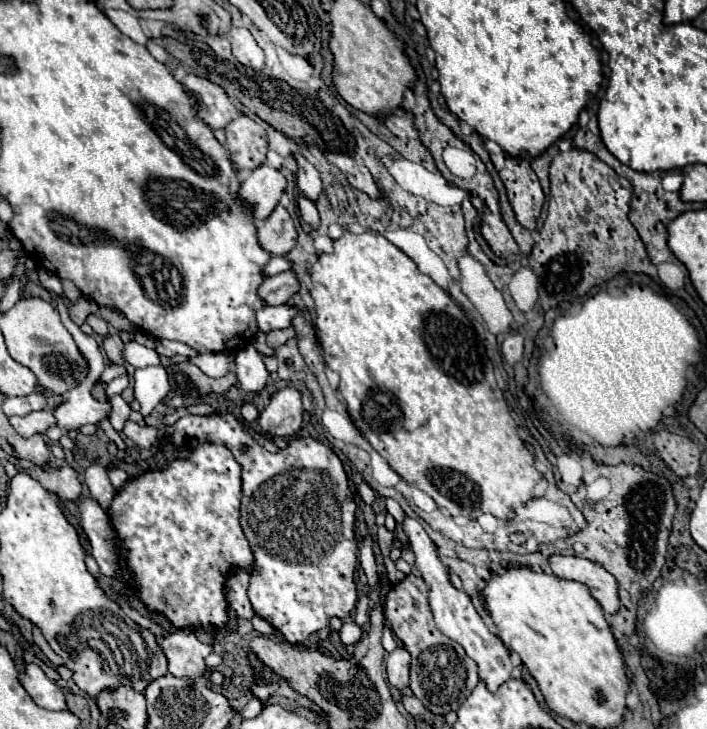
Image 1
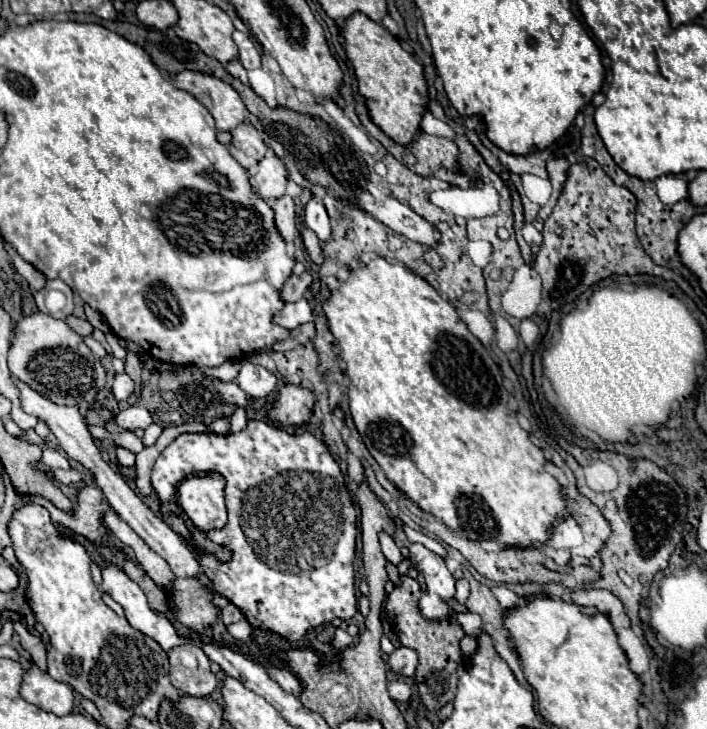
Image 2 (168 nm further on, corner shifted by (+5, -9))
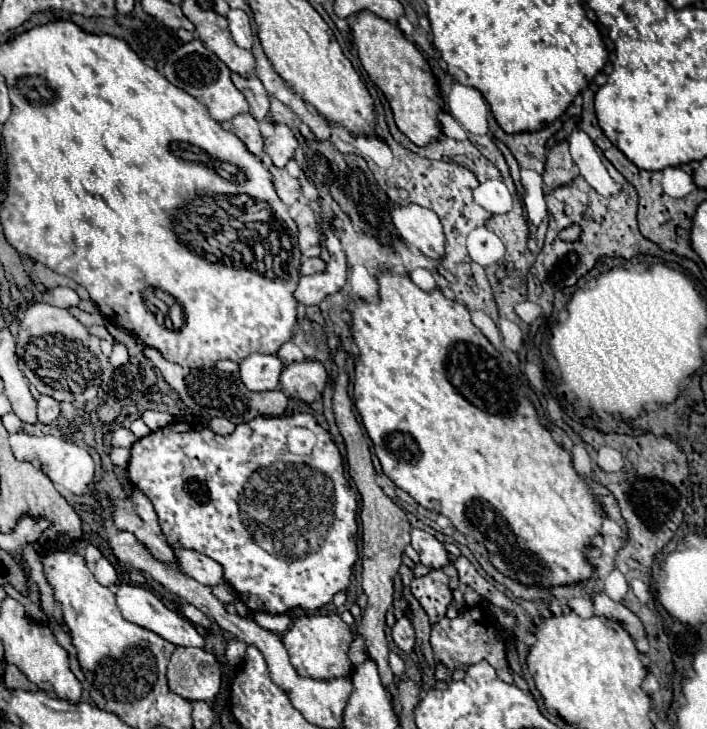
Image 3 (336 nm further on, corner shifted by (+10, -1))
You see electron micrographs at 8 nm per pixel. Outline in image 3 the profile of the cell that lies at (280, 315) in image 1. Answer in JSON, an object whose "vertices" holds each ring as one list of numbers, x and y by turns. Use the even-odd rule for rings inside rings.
{"vertices":[[325,228,325,248,331,254,331,260,329,260,325,272,317,274,317,276,303,276,293,294,295,300,303,306,321,304,325,296,337,292,345,284,347,262,345,262,345,254,341,250,339,238,335,236,335,232,331,228]]}

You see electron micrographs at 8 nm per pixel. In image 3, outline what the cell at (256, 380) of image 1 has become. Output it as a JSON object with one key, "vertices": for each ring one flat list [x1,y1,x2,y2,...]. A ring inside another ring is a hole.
{"vertices":[[251,354,239,362,241,382,255,392,279,388,279,374,283,364,273,354]]}

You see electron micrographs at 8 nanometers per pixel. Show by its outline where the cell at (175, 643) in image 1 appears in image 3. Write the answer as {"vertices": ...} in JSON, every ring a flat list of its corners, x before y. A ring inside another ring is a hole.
{"vertices":[[175,648,167,666,169,688,187,700,213,700,221,670,213,654,199,648]]}

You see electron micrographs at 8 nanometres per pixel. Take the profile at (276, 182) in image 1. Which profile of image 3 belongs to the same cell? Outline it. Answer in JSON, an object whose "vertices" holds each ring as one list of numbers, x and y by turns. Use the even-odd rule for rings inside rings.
{"vertices":[[277,124,275,132,269,138,265,138,263,152,273,162,273,166,285,168,285,164,291,160,291,156,295,152,295,148,297,148,297,140,295,140,293,132,287,126]]}

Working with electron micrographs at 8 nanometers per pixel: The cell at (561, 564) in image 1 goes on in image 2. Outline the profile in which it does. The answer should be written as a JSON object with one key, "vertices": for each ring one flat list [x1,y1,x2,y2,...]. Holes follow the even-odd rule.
{"vertices":[[582,590,572,592,572,600,578,606,594,606,598,612,610,618,614,628,630,628,630,618,624,612,622,602,608,590]]}

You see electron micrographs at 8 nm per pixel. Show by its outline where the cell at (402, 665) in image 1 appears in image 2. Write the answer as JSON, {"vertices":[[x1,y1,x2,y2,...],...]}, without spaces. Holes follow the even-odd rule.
{"vertices":[[398,646,398,648,390,654,390,668,392,668,396,674,414,676,416,666,418,666,418,654,416,654,412,648]]}

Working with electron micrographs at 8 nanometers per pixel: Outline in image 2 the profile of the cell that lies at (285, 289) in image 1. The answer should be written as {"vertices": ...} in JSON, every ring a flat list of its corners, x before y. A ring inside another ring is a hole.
{"vertices":[[304,270,300,276,292,276,292,278,288,278,288,282,286,282,286,286,284,286,284,290,282,290,282,298,286,300,286,302,296,302,296,300,300,300,306,292,308,292,308,288,310,288,310,284,312,284,312,274,310,274,310,270]]}

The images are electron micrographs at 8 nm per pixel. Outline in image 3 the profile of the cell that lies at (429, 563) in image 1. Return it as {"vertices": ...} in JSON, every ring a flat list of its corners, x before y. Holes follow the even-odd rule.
{"vertices":[[423,530,411,532,411,546,419,552,421,564,427,568,445,568,449,564,443,544,435,536,431,536]]}

